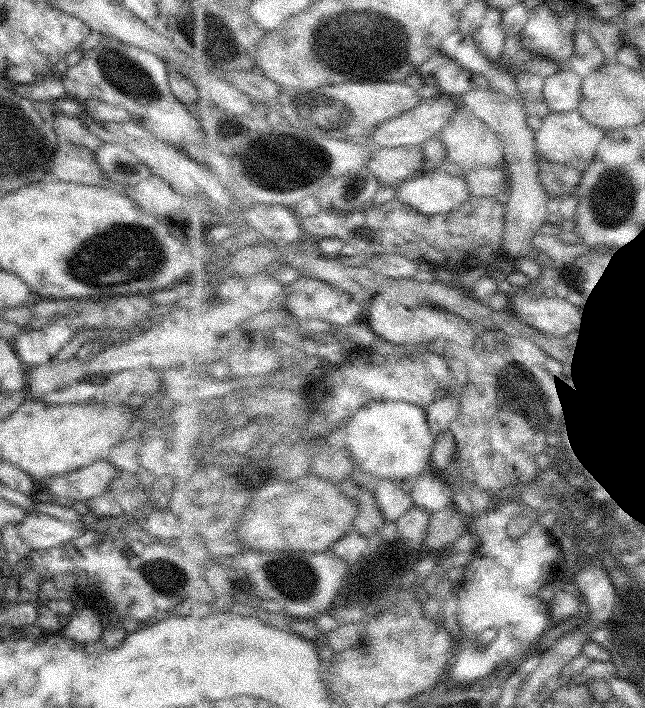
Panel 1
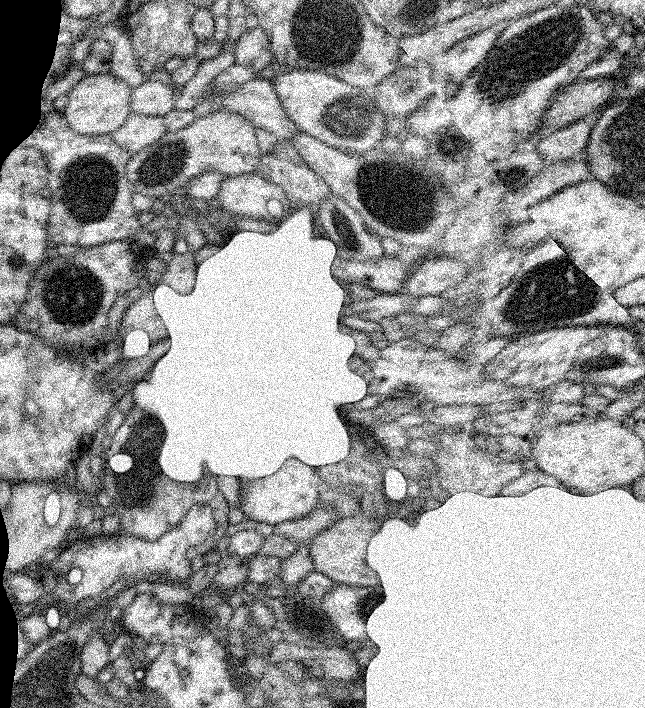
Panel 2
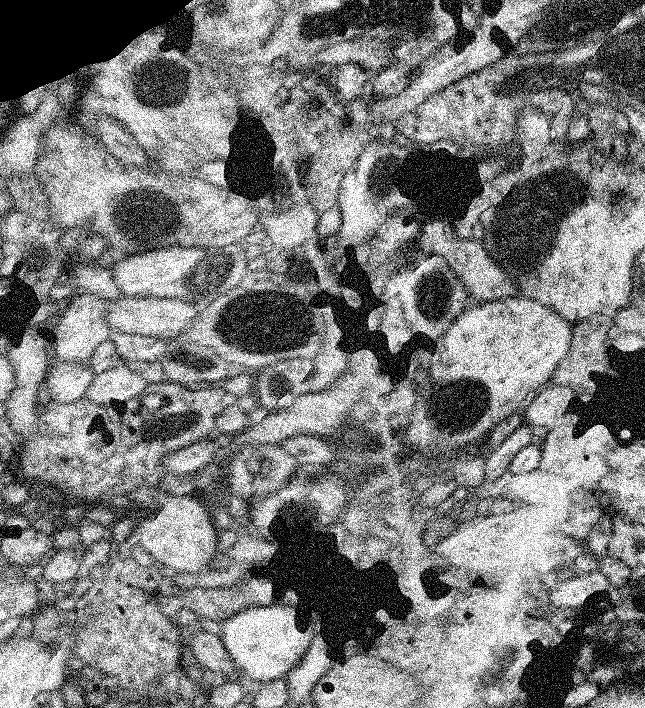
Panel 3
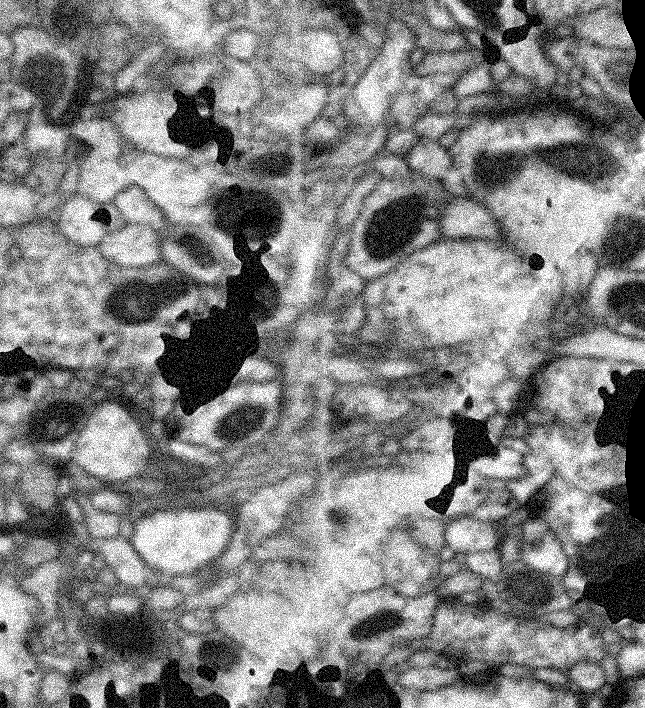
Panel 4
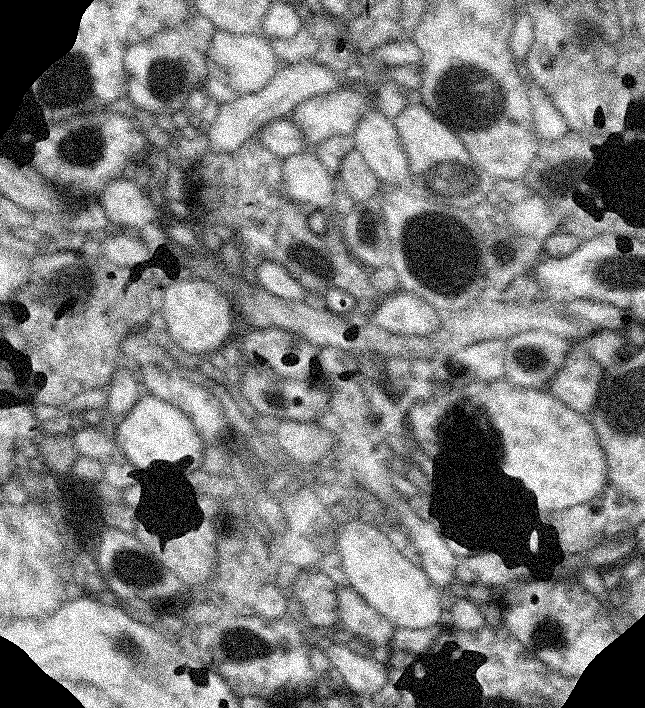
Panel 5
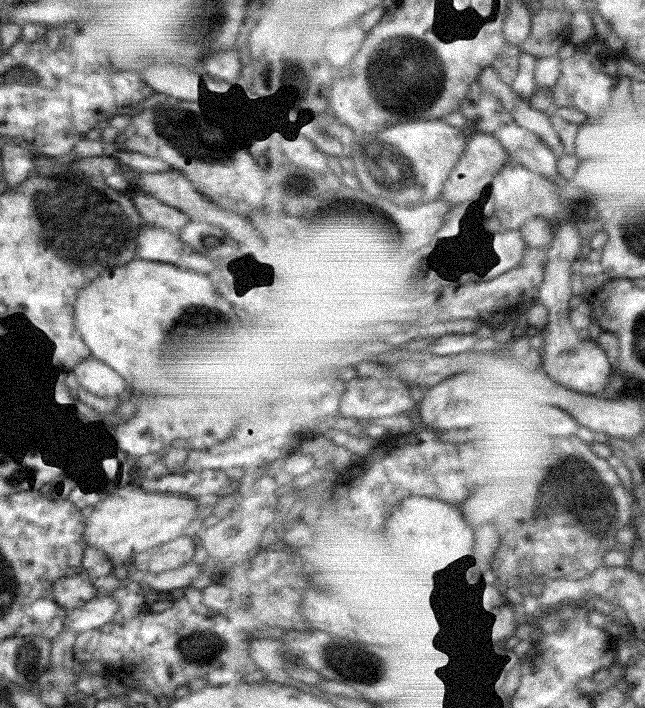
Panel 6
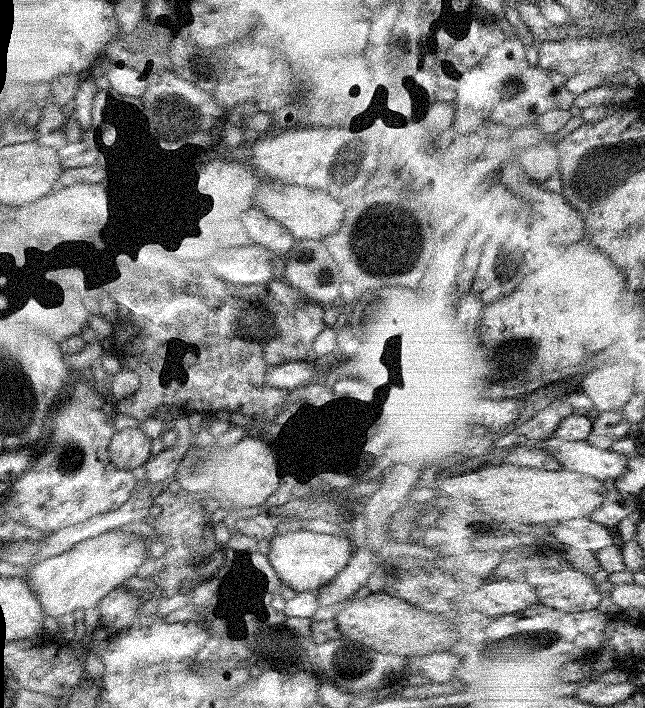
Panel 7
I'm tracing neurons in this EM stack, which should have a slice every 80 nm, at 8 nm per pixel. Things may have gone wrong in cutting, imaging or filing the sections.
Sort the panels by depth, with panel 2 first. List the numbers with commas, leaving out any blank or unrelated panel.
2, 6, 1, 5, 3, 7, 4

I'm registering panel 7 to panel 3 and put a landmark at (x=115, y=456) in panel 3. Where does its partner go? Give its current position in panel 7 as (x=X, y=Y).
(x=208, y=341)

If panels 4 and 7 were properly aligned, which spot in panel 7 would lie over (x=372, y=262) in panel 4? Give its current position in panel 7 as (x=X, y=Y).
(x=502, y=286)

